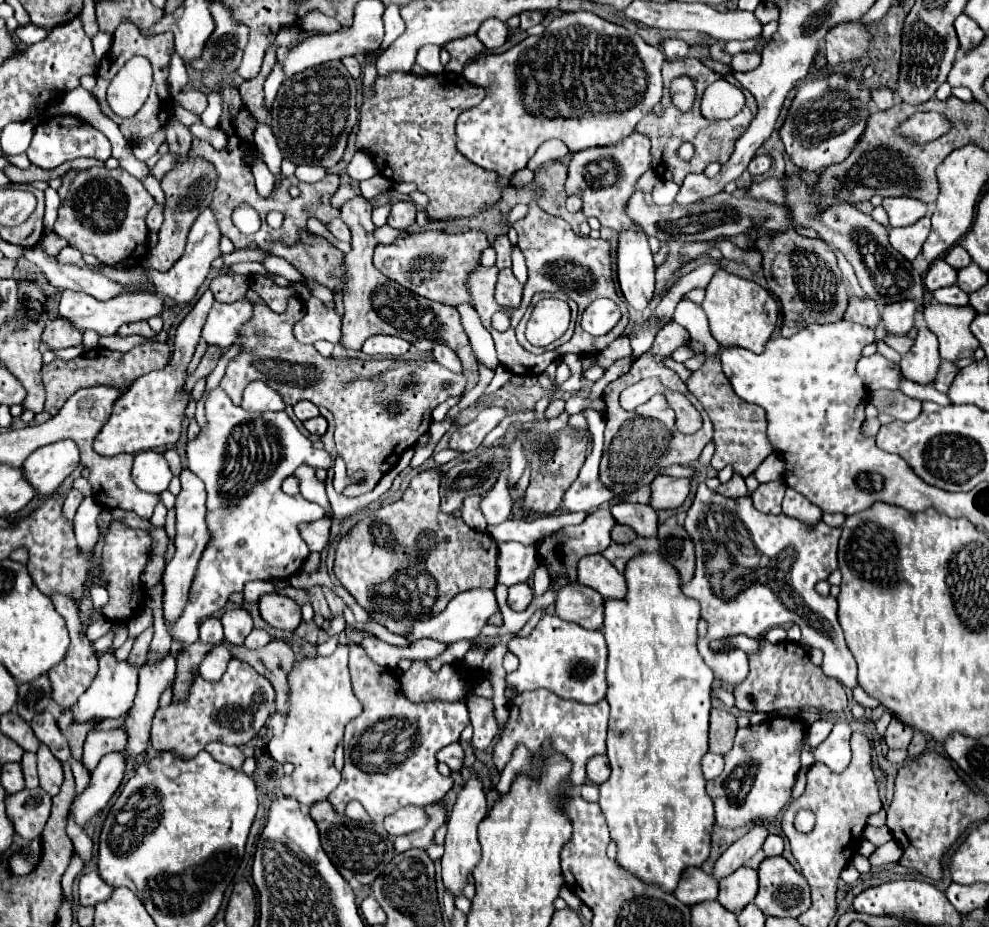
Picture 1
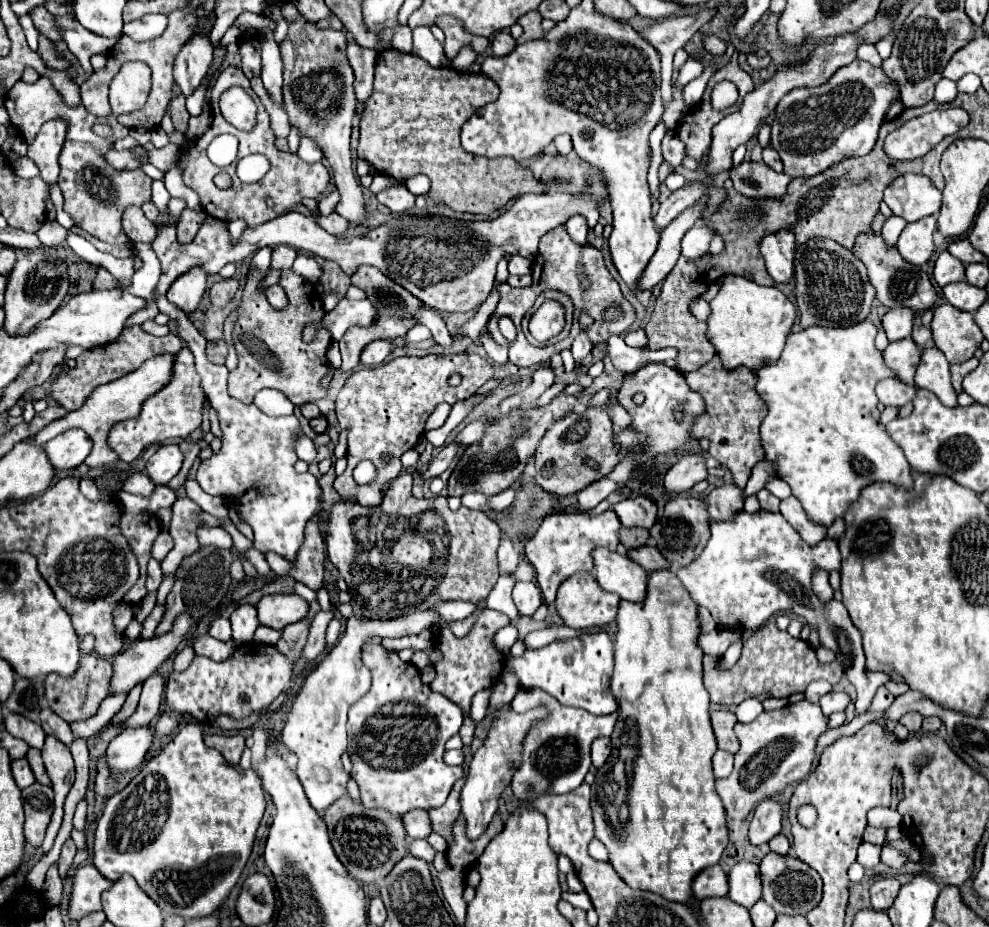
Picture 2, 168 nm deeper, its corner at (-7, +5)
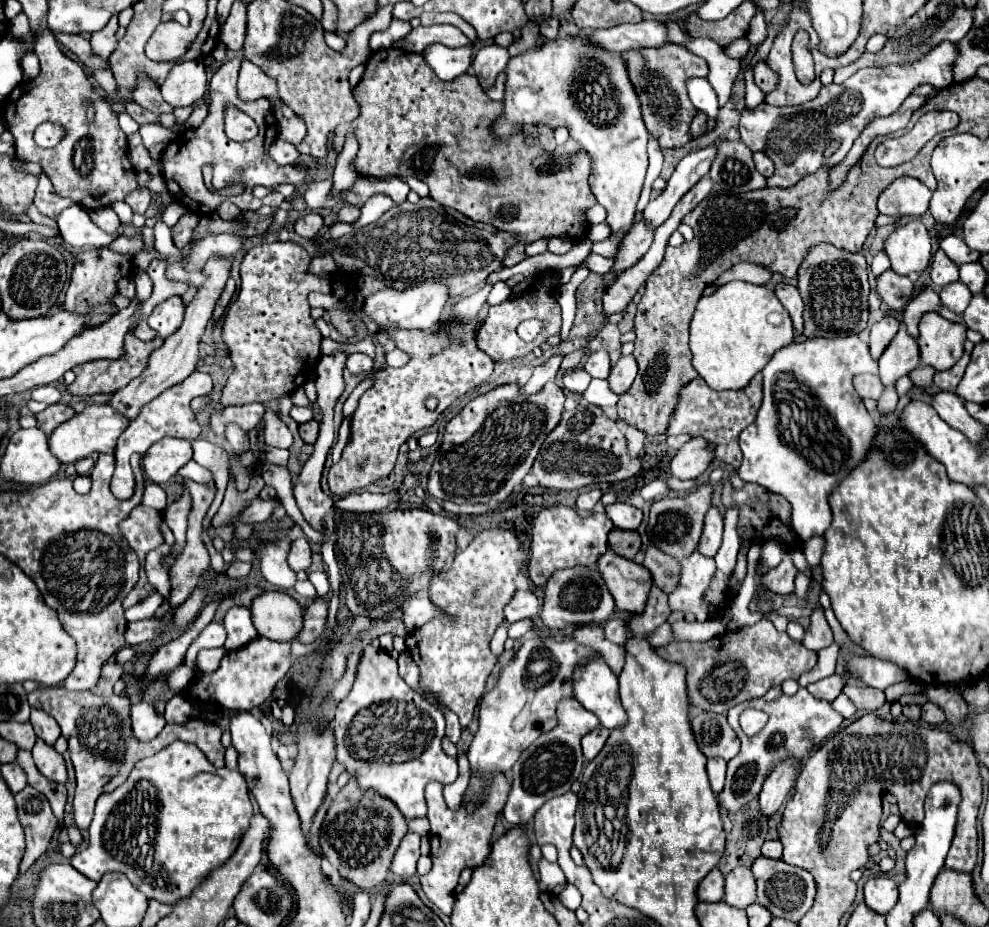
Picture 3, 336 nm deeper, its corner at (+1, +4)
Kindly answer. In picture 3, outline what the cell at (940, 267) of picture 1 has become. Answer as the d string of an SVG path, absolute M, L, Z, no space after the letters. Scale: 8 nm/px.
M938 249L930 265L930 277L936 287L946 287L948 283L954 283L958 279L958 265Z

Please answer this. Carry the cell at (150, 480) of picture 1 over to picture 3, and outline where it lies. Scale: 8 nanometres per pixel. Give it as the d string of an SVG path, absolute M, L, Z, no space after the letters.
M160 439L152 445L146 455L142 457L142 467L146 477L152 483L166 483L176 471L192 459L190 441L184 439Z

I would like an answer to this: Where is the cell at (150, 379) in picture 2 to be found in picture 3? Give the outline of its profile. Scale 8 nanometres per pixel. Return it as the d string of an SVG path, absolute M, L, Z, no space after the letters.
M212 259L212 261L208 261L208 265L204 265L204 271L202 273L208 275L208 281L198 289L196 297L186 307L186 315L184 315L182 327L176 333L172 333L170 337L166 337L166 341L164 341L164 345L160 349L152 351L146 369L136 379L132 379L126 387L114 391L112 397L108 399L108 405L114 407L118 413L122 413L128 421L136 419L138 413L140 413L140 409L146 403L150 403L154 397L158 397L168 387L174 387L176 383L182 383L196 369L196 363L200 359L200 355L198 355L198 343L200 343L200 337L204 333L204 327L206 327L208 319L212 317L214 305L216 305L216 301L218 301L224 285L226 285L228 277L230 277L230 265L232 265L232 259L228 259L228 261Z

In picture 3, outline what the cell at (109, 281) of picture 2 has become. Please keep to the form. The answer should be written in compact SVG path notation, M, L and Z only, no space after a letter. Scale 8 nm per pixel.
M92 249L92 251L78 253L76 265L72 271L72 279L70 279L70 287L66 293L64 309L76 311L76 313L88 313L88 309L94 309L92 317L88 317L88 327L96 327L96 325L108 321L108 317L112 317L116 313L116 309L108 309L108 305L106 305L108 297L112 297L112 293L116 293L118 279L132 275L132 273L134 273L134 265L132 265L130 255L124 257L124 255L112 253L108 249Z

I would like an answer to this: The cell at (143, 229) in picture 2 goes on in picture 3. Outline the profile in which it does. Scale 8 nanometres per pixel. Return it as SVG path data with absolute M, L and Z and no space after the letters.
M102 207L98 211L90 211L90 217L106 233L116 233L118 227L120 227L120 219L118 219L118 215L114 213L112 207Z

